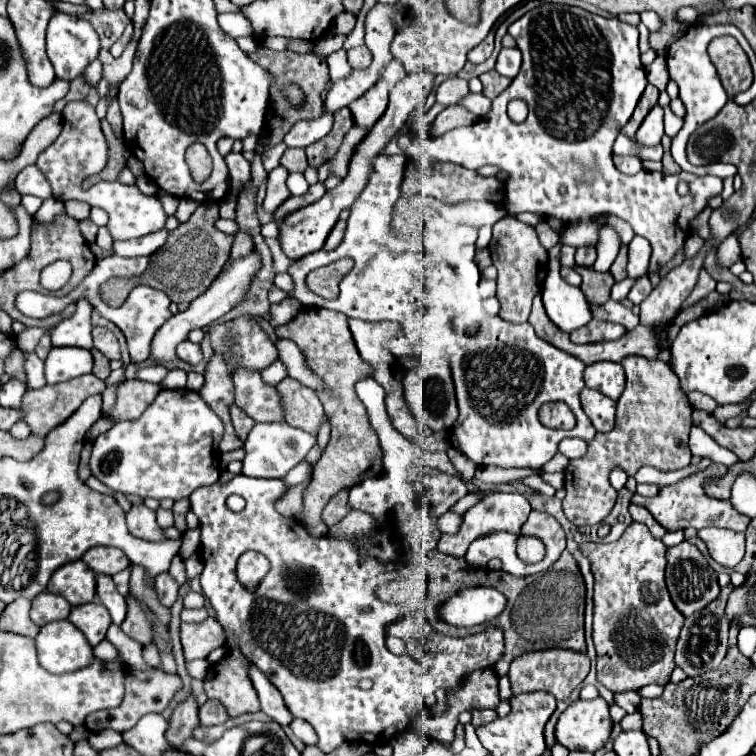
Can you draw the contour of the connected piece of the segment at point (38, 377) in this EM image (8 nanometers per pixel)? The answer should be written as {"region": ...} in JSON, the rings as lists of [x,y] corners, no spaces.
{"region":[[[34,352],[26,354],[26,376],[28,376],[28,386],[34,386],[34,388],[46,386],[44,362]]]}

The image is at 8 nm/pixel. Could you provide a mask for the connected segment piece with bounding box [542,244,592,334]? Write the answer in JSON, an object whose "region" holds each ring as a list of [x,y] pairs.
{"region":[[[560,244],[554,246],[548,254],[554,256],[554,260],[548,262],[548,276],[544,280],[542,300],[548,318],[562,330],[562,332],[574,332],[582,326],[586,326],[592,320],[590,304],[580,288],[566,284],[560,278],[560,264],[558,264],[558,250]]]}

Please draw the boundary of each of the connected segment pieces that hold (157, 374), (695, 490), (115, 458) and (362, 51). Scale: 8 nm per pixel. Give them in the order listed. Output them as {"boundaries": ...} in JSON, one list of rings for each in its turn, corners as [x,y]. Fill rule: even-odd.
{"boundaries":[[[[148,366],[148,368],[140,368],[136,378],[160,384],[166,378],[166,374],[168,374],[168,368],[164,368],[164,366]]],[[[710,464],[706,470],[698,472],[698,474],[692,474],[672,486],[664,486],[660,490],[658,496],[654,498],[644,498],[640,494],[634,494],[632,496],[632,504],[638,504],[638,506],[646,506],[648,512],[668,530],[684,530],[688,526],[694,526],[694,528],[706,528],[706,526],[718,526],[718,528],[730,528],[730,530],[738,530],[738,532],[744,532],[750,518],[740,514],[738,510],[734,510],[732,502],[730,500],[718,500],[718,498],[710,498],[706,492],[704,492],[704,480],[706,478],[714,478],[714,476],[724,476],[726,474],[726,466],[722,464]]],[[[162,388],[156,400],[146,408],[146,412],[136,420],[124,420],[114,424],[108,432],[100,434],[94,440],[92,448],[92,474],[106,486],[116,492],[136,494],[142,498],[172,498],[182,500],[188,498],[198,486],[214,484],[220,478],[220,438],[224,434],[222,420],[210,410],[210,406],[202,400],[202,396],[188,388]]],[[[358,46],[348,50],[348,62],[352,68],[366,68],[372,62],[372,52],[368,50],[368,46]]]]}

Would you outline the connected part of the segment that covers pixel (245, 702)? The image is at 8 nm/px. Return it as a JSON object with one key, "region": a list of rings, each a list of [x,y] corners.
{"region":[[[230,652],[222,664],[210,664],[204,678],[206,696],[222,702],[228,716],[258,712],[260,700],[248,678],[240,652]]]}

